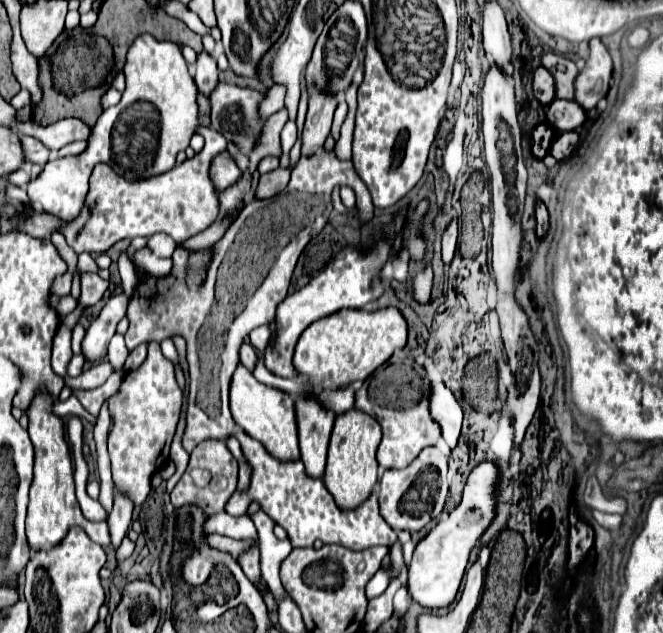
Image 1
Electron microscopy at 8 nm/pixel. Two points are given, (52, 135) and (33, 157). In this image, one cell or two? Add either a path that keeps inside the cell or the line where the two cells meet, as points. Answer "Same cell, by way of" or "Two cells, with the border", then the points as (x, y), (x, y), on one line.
Two cells, with the border (30, 136), (34, 136), (36, 139), (42, 141), (42, 143), (44, 143), (44, 145), (46, 145), (48, 149), (51, 149), (55, 154)

